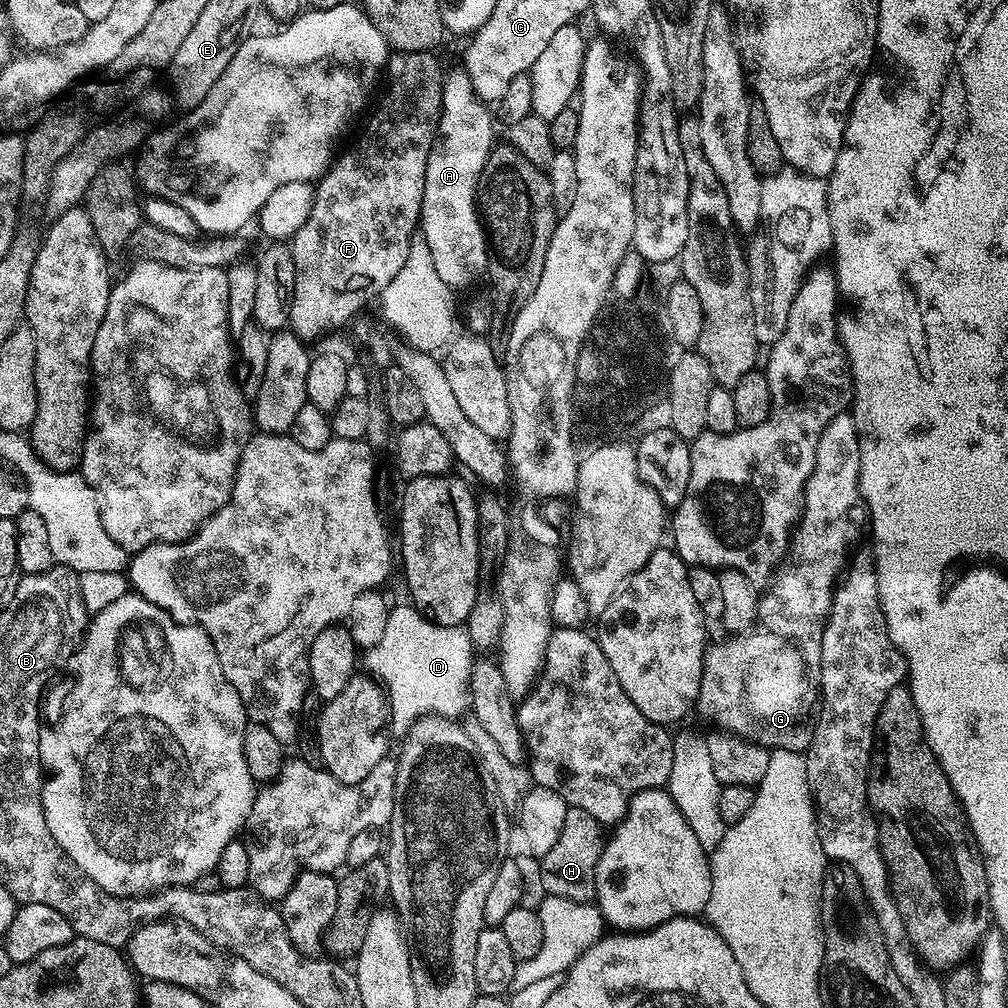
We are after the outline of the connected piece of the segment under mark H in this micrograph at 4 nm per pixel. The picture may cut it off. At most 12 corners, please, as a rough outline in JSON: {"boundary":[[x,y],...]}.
{"boundary":[[569,807],[540,861],[549,896],[596,899],[605,825]]}

